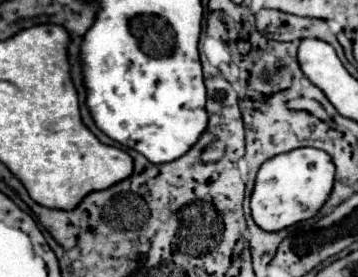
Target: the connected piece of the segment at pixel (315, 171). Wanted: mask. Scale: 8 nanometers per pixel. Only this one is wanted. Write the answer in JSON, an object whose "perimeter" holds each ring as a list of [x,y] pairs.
{"perimeter":[[[301,147],[283,155],[277,155],[263,163],[257,173],[255,189],[251,195],[253,221],[263,231],[281,231],[295,223],[307,221],[327,201],[335,181],[335,165],[329,153],[313,147]]]}

